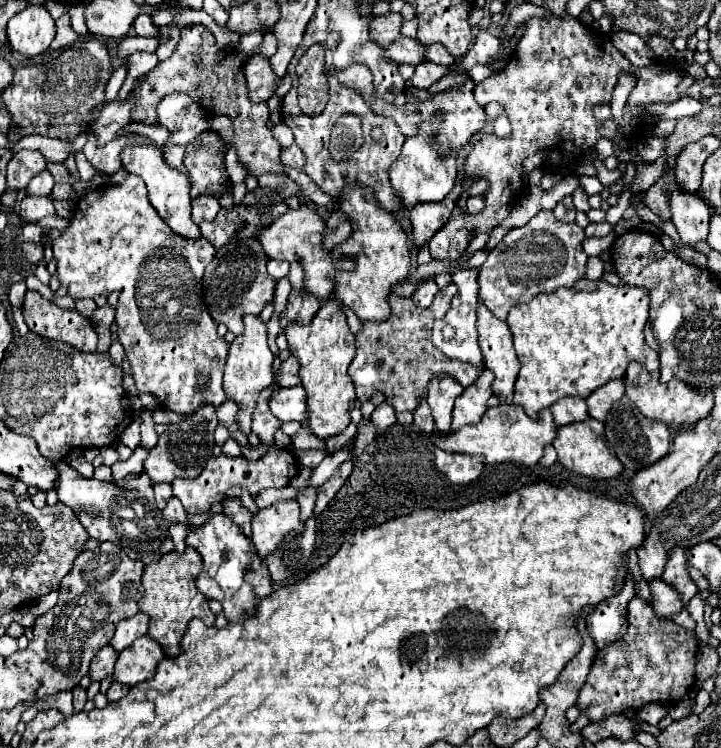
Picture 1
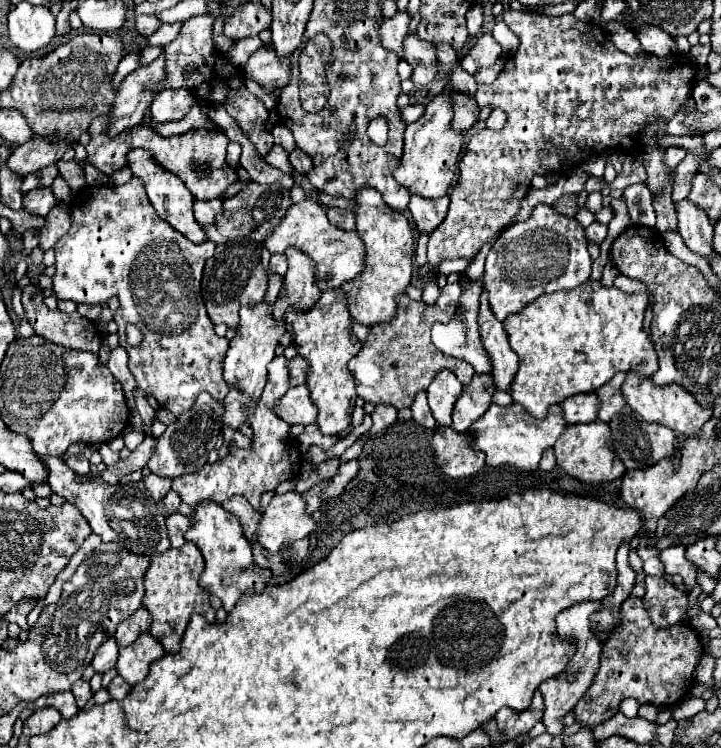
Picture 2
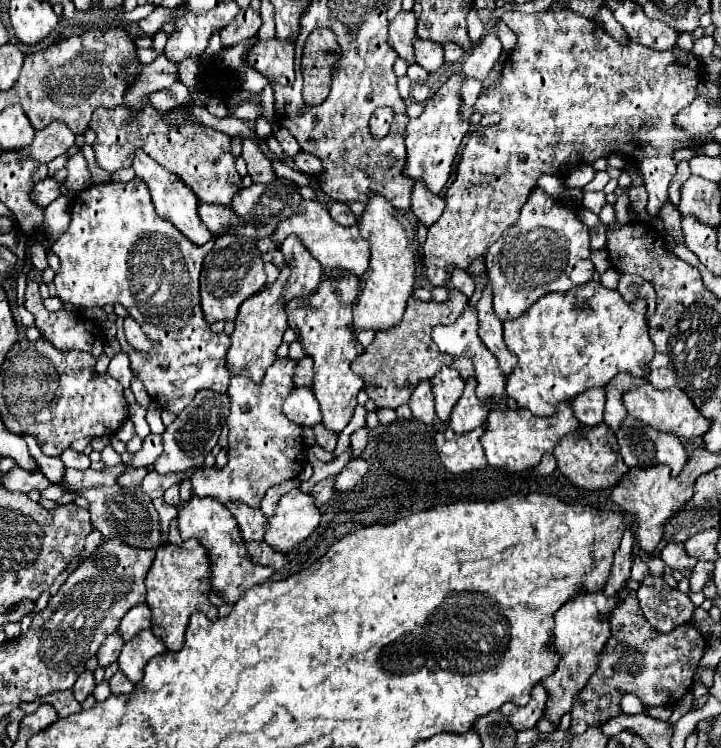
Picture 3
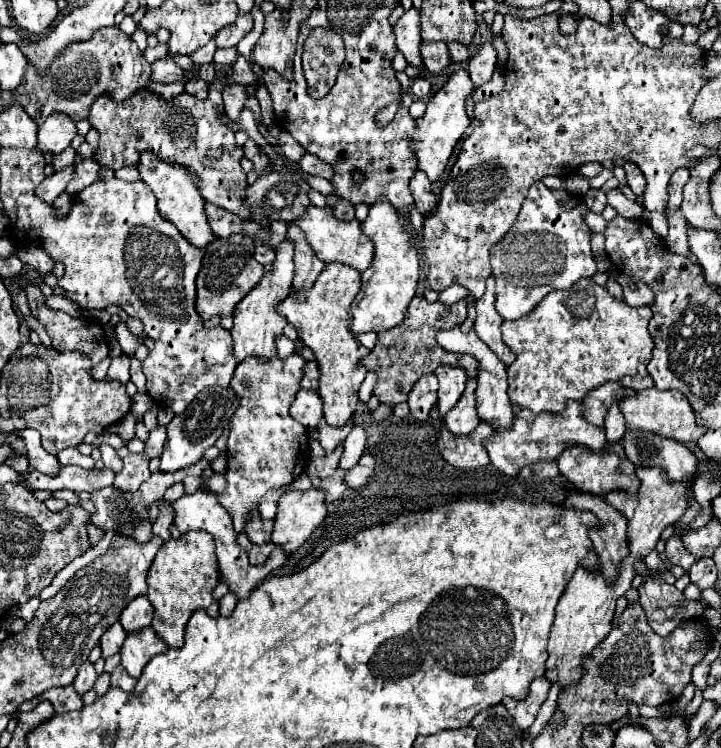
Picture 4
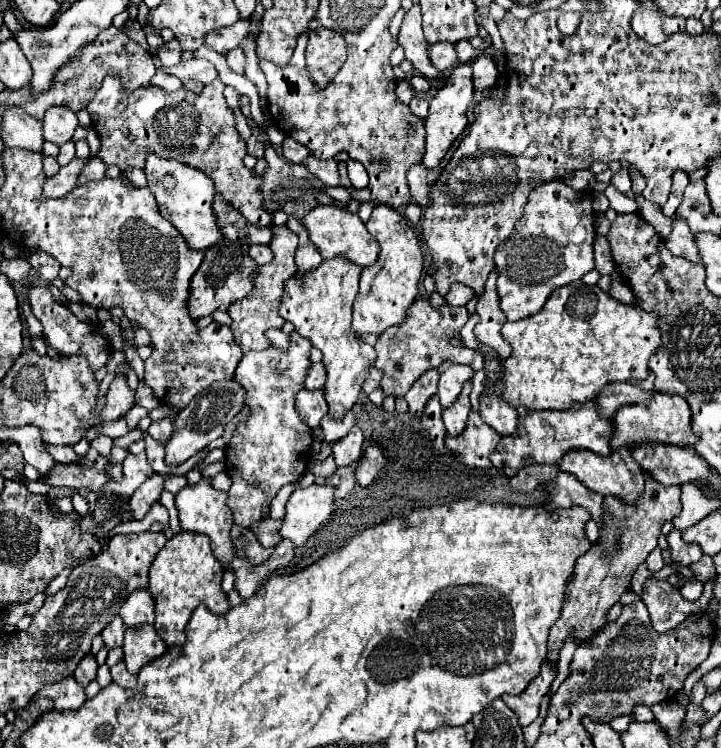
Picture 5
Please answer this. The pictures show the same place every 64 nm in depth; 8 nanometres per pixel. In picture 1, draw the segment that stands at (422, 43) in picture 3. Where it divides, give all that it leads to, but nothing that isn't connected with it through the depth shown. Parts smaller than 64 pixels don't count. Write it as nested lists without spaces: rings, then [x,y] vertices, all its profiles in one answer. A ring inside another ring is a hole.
[[[400,36],[390,48],[386,48],[386,56],[398,64],[418,66],[420,62],[426,62],[426,46],[420,44],[420,40]]]

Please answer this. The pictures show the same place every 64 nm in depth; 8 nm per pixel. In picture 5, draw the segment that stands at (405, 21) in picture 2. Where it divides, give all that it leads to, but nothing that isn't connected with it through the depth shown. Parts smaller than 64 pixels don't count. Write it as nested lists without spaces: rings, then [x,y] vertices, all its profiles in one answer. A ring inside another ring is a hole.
[[[414,4],[406,12],[404,22],[400,26],[400,34],[398,34],[398,44],[404,48],[406,58],[414,64],[418,74],[422,74],[428,80],[438,78],[440,72],[436,68],[432,68],[432,62],[428,60],[428,42],[424,40],[422,14],[420,14],[418,4]]]

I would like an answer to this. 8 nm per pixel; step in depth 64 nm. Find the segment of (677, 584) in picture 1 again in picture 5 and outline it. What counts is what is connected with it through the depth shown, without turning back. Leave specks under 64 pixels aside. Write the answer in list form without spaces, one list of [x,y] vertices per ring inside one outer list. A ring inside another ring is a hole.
[[[674,528],[670,534],[668,534],[668,544],[672,548],[672,560],[674,562],[680,562],[682,566],[688,566],[692,562],[698,562],[702,558],[702,552],[700,552],[700,546],[696,544],[686,544],[680,530]]]

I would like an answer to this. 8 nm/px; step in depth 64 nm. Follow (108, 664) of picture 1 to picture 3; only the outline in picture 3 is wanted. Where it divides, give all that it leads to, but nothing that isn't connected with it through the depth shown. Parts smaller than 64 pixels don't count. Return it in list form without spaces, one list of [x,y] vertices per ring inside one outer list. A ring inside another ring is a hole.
[[[114,632],[112,636],[106,636],[104,644],[100,646],[100,650],[96,654],[98,656],[98,664],[100,666],[108,666],[108,664],[116,662],[122,646],[124,646],[124,640],[122,640],[122,636],[118,632]]]

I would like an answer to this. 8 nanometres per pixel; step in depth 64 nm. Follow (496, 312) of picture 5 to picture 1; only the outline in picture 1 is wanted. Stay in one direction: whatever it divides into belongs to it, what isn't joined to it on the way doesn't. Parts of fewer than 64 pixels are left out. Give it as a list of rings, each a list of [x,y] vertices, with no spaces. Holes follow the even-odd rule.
[[[478,302],[478,336],[486,368],[494,372],[492,390],[502,402],[512,402],[514,380],[518,376],[518,360],[512,346],[512,334],[506,322],[496,320],[486,304]]]

